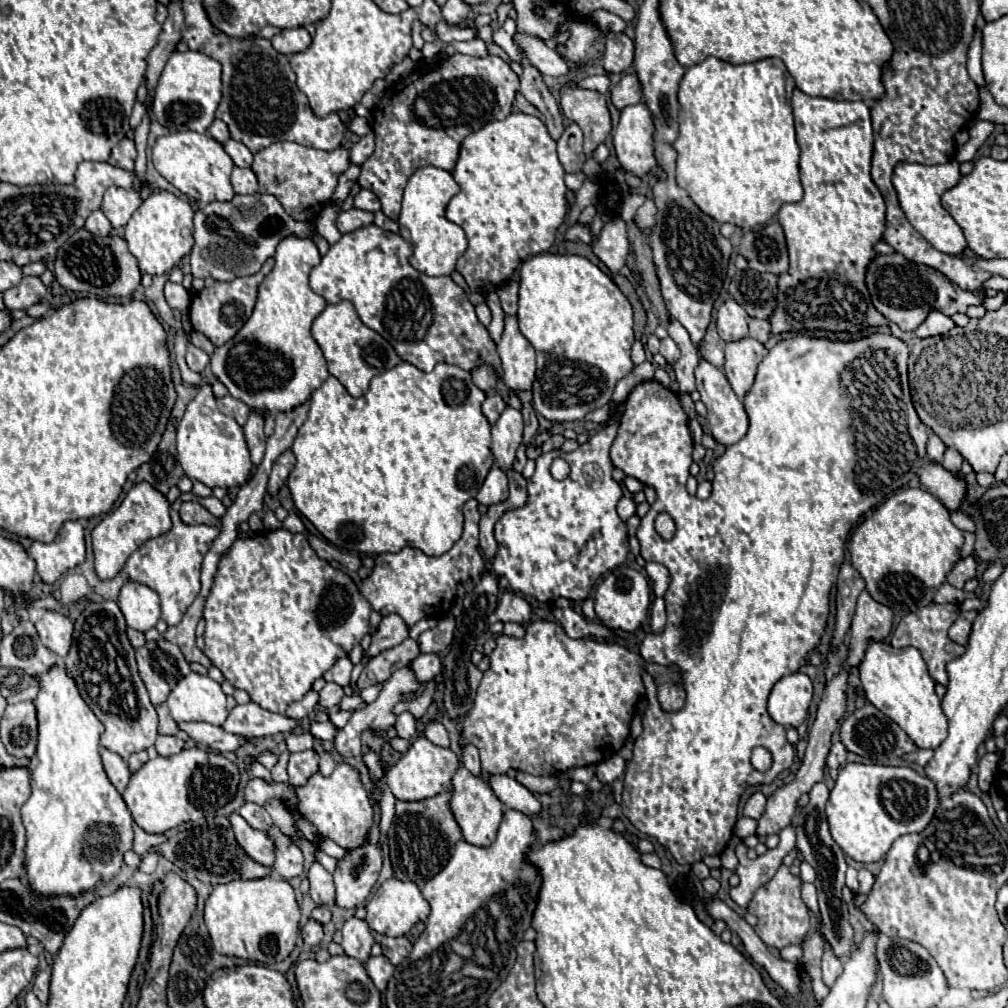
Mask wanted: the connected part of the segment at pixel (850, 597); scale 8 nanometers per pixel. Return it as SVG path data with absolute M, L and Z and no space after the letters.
M843 563L837 581L837 623L835 623L833 645L839 645L845 633L849 631L855 615L855 603L863 589L865 589L865 581L861 579L861 575L857 575L851 563Z

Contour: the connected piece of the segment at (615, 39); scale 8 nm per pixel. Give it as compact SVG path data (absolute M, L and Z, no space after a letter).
M607 33L603 67L609 73L625 73L633 65L633 41L625 33Z

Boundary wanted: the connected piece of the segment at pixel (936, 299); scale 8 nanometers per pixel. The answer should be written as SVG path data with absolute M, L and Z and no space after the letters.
M877 255L867 269L867 287L873 299L873 305L879 313L883 313L889 321L897 323L903 331L915 331L929 311L941 311L951 317L955 313L965 313L971 305L981 305L983 297L971 291L961 291L953 285L945 275L927 265L917 265L903 255Z

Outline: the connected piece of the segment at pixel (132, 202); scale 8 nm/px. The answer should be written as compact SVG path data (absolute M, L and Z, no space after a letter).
M107 187L103 195L101 211L111 221L115 229L127 225L129 217L141 207L143 199L139 195L139 189L123 189L123 187Z

